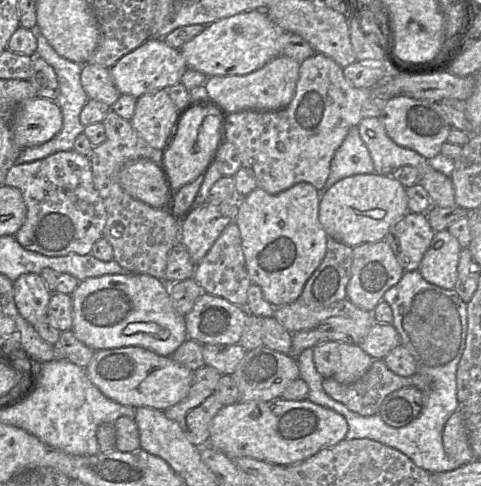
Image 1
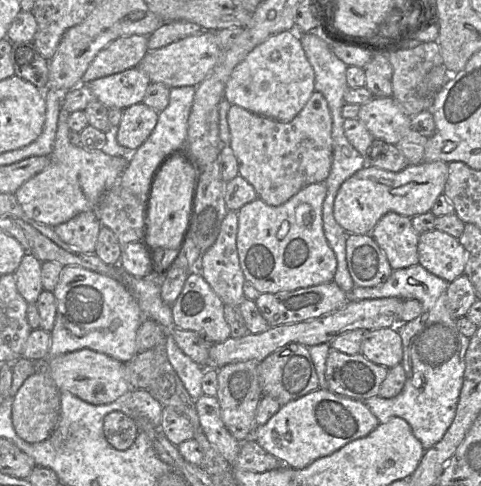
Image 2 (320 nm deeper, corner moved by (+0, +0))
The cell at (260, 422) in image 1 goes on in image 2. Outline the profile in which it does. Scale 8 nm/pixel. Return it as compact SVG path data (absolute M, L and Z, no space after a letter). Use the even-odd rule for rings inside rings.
M318 388L283 405L267 423L256 427L250 438L283 465L303 469L349 442L365 437L378 425L378 419L362 400Z

